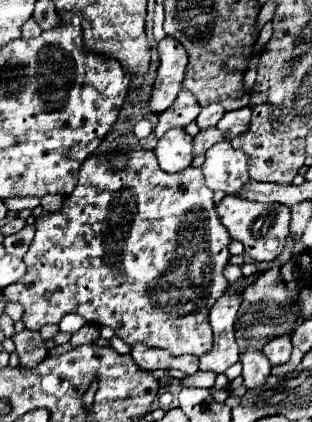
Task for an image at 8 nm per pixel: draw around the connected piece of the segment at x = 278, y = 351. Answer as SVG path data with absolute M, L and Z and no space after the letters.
M289 334L287 336L277 336L263 346L263 352L267 354L267 358L271 360L273 366L287 362L289 356L291 356L291 350L293 350L293 346L291 346L291 336Z

